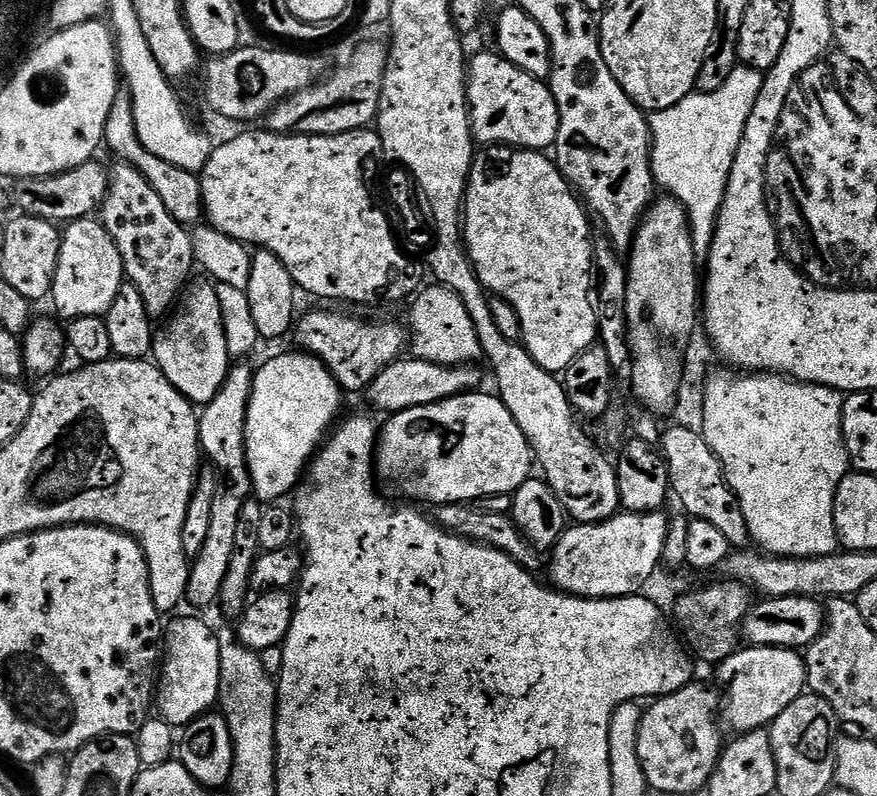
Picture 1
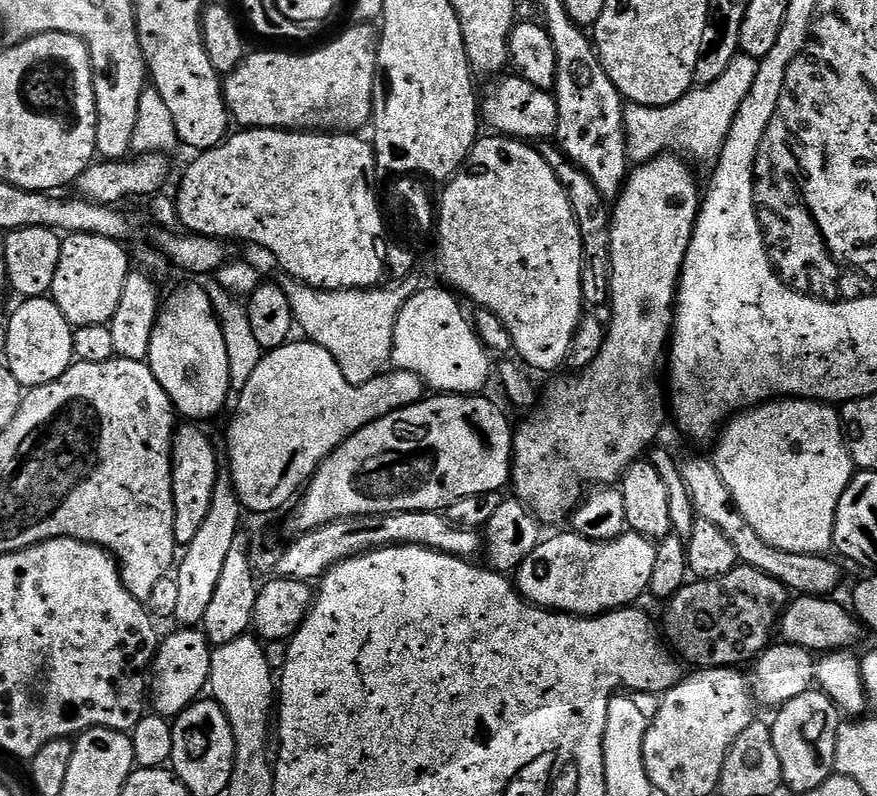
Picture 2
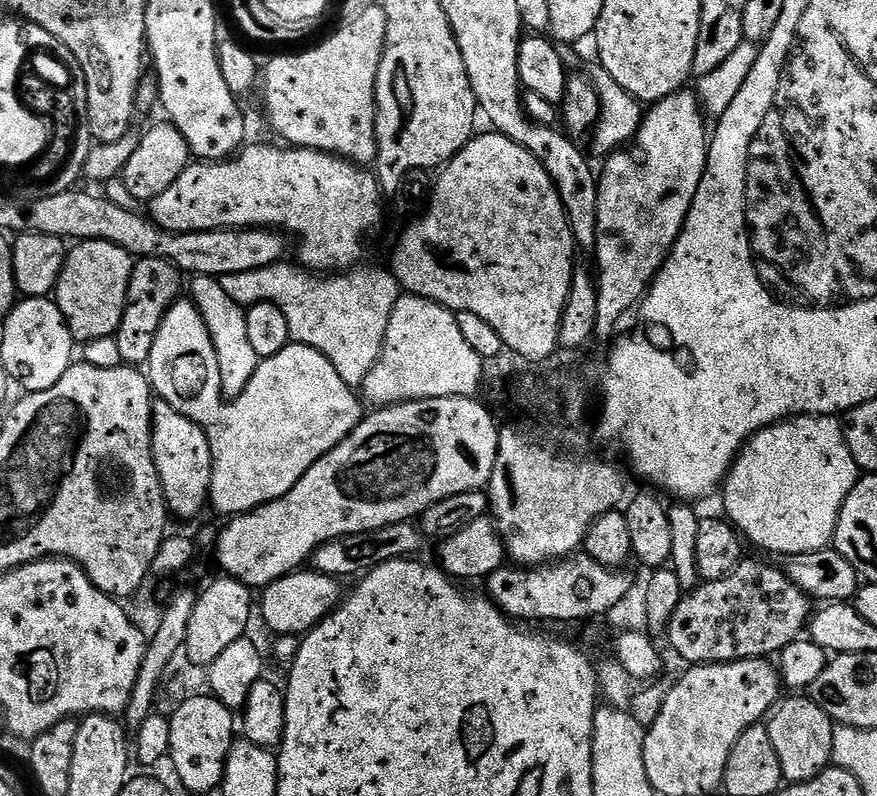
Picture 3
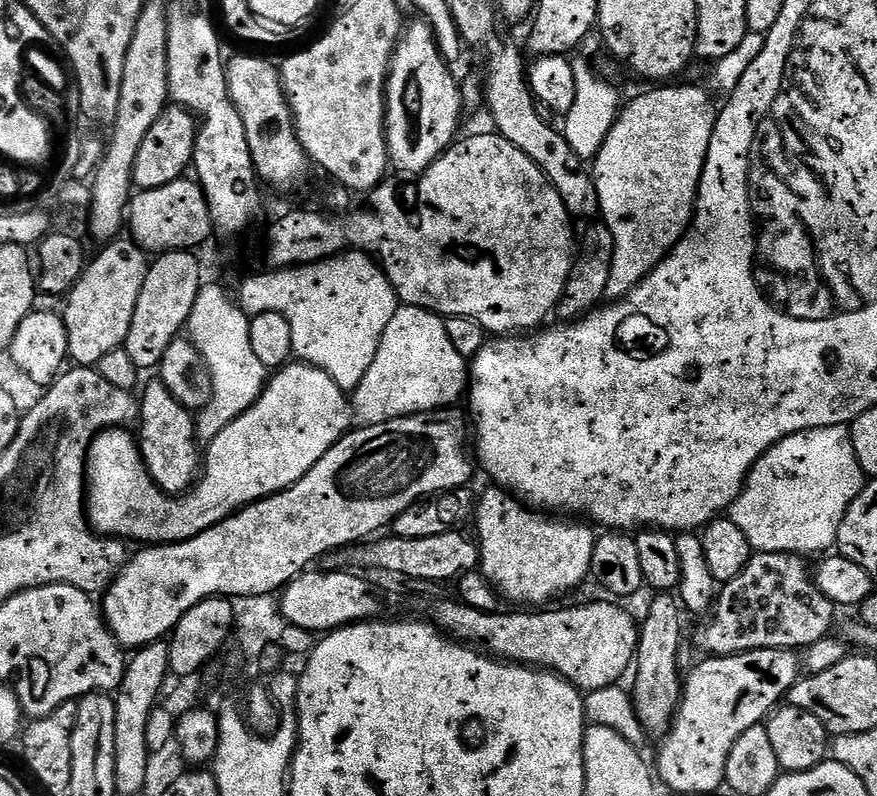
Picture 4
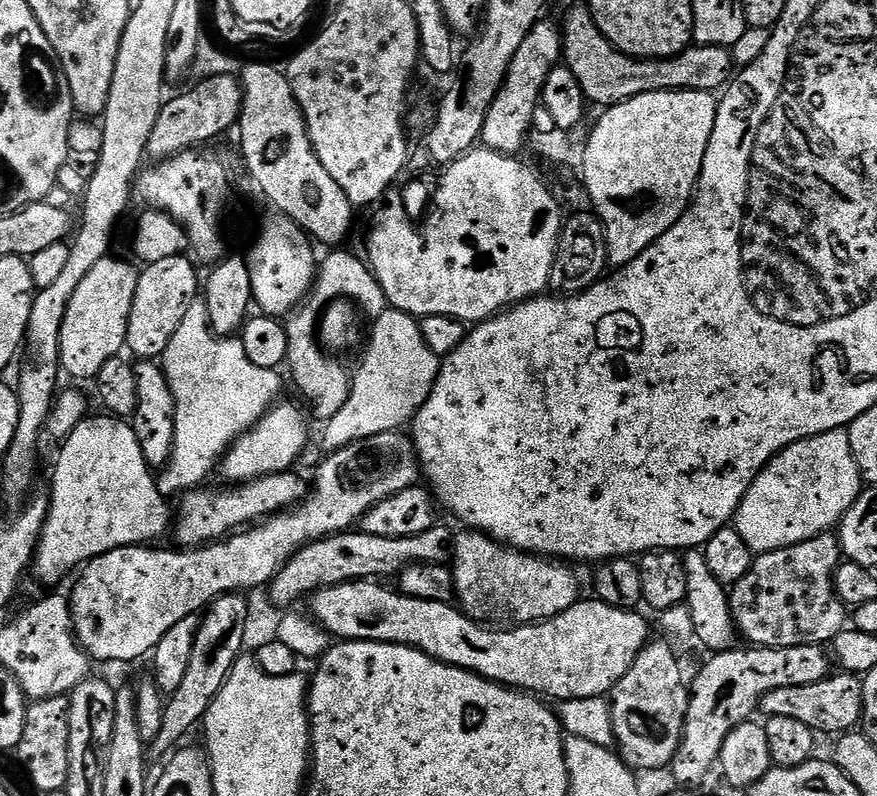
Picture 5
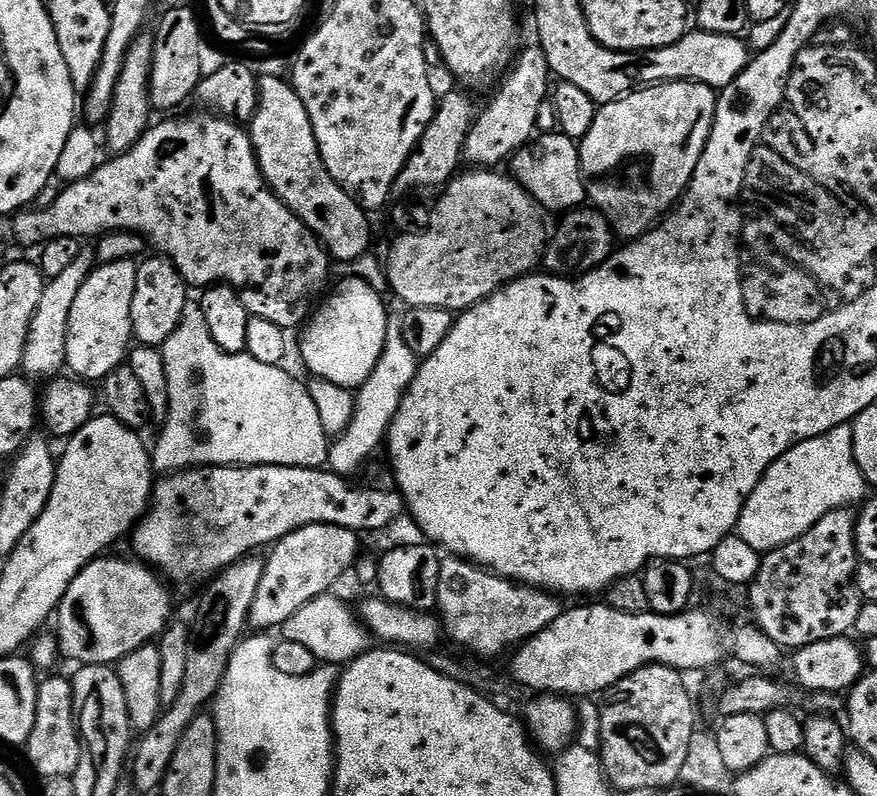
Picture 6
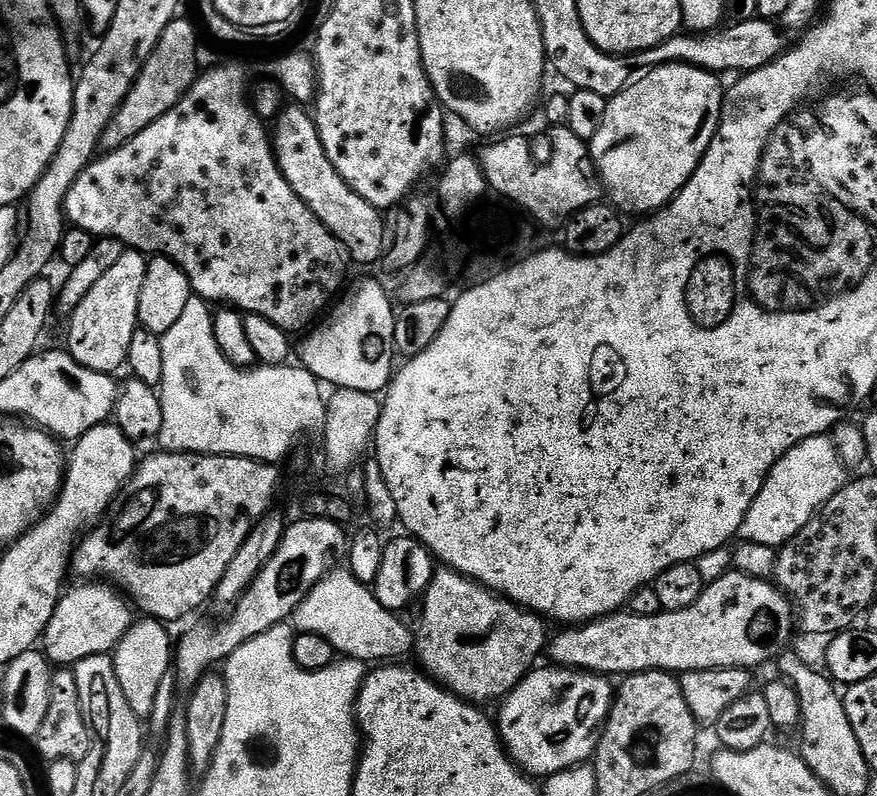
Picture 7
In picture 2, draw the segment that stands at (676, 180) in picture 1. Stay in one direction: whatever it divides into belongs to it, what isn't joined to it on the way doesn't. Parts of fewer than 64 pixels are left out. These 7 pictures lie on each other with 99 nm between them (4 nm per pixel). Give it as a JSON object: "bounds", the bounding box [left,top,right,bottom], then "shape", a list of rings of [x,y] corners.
{"bounds":[624,54,760,166],"shape":[[[738,54],[732,59],[730,66],[726,66],[722,78],[703,86],[693,87],[692,91],[686,93],[682,98],[678,98],[678,102],[674,102],[670,106],[651,108],[629,103],[624,109],[624,136],[628,139],[629,161],[636,166],[647,164],[649,160],[663,156],[669,150],[676,154],[683,154],[685,157],[693,156],[696,160],[715,161],[730,134],[730,126],[734,122],[742,102],[746,102],[746,94],[750,94],[750,86],[754,86],[754,78],[758,78],[759,69],[760,61]]]}

